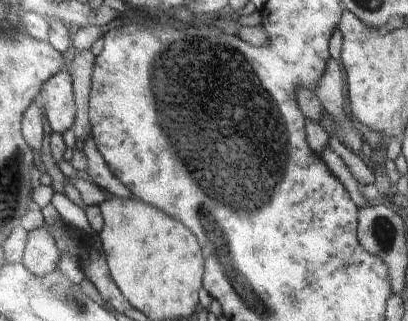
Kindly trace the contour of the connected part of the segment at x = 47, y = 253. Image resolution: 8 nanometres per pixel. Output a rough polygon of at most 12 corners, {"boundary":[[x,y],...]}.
{"boundary":[[43,225],[29,233],[23,265],[36,277],[58,269],[60,249]]}

